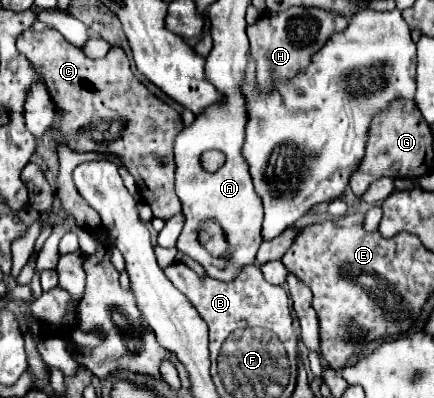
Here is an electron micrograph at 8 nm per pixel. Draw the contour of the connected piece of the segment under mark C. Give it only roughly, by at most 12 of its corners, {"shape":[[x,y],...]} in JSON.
{"shape":[[58,30],[18,50],[74,150],[116,156],[156,218],[180,212],[180,114],[122,48],[88,58]]}

